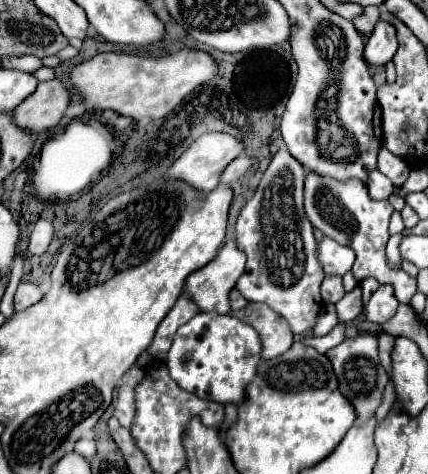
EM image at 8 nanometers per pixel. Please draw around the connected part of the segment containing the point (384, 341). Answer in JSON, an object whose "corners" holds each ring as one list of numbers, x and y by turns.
{"corners":[[381,332,381,334,377,334,377,340,379,340,379,358,381,358,381,364,389,372,389,366,391,366,391,350,393,350,395,336,391,336,387,332]]}

